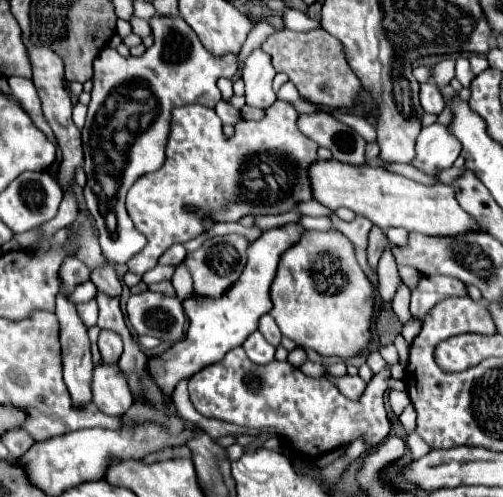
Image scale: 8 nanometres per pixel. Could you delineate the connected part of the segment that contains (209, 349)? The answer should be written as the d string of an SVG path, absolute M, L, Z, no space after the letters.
M290 223L262 233L248 247L248 263L242 275L220 297L186 297L182 301L182 307L190 319L190 329L186 339L172 345L160 357L150 359L150 365L148 365L152 379L160 385L160 389L166 395L172 393L174 385L180 379L192 377L202 367L220 361L230 349L242 345L244 339L258 329L260 317L272 309L272 301L268 293L270 293L270 283L276 275L278 259L290 245L294 245L300 239L302 231L304 231L302 225Z

